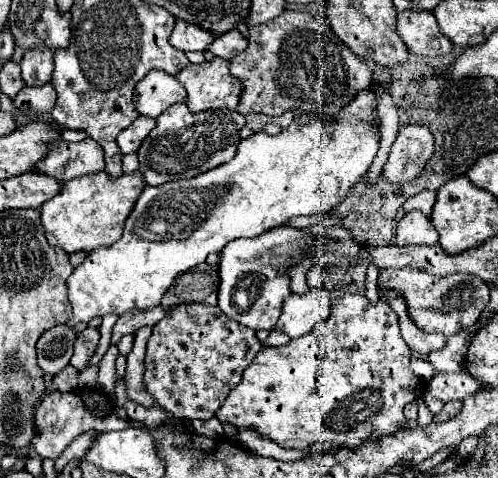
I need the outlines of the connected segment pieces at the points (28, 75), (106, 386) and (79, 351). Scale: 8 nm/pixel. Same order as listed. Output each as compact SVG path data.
M34 45L26 49L20 65L22 65L22 79L28 85L40 85L52 79L52 55L54 49L46 45Z
M110 345L110 349L106 351L106 355L100 361L100 377L98 377L98 383L100 383L100 389L106 395L112 395L114 385L116 385L116 367L114 367L116 357L118 357L118 349L116 349L116 345Z
M86 327L84 331L80 331L80 333L76 335L76 341L74 341L74 355L72 355L70 365L74 365L78 371L84 369L84 367L88 365L90 355L96 351L98 339L100 339L98 329Z

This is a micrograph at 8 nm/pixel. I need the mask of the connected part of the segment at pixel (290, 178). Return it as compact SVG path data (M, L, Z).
M362 91L340 111L340 115L320 117L318 113L308 111L302 113L308 121L294 119L278 135L260 131L248 139L242 139L232 161L198 177L168 181L158 187L146 185L134 205L134 211L126 219L122 239L110 247L90 251L88 259L78 265L68 279L68 299L74 311L74 319L70 323L88 323L96 315L104 317L108 313L122 315L126 311L154 309L160 305L162 295L178 275L204 263L210 253L220 253L228 241L238 237L258 237L264 231L290 221L292 217L326 213L340 205L354 183L366 175L378 153L380 125L376 111L376 95L372 91Z

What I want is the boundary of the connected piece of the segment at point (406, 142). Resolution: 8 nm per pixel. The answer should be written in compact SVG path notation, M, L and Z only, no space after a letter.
M426 125L400 127L392 151L384 165L382 177L390 183L412 181L422 173L430 157L434 155L434 137Z

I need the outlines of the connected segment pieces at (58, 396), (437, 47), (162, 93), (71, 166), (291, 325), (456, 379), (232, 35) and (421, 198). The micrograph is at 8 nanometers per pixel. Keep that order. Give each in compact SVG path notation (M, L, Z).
M50 391L50 393L44 393L40 405L36 407L36 413L34 413L34 425L36 425L36 435L32 439L32 447L34 451L40 455L40 457L50 457L50 459L58 459L62 455L62 451L70 445L70 441L88 431L88 429L98 429L98 431L112 431L112 429L124 429L128 427L128 415L122 411L118 413L110 413L106 419L100 419L96 415L92 415L82 399L68 391L68 393L62 393L62 391Z
M402 11L398 13L398 35L416 55L438 57L448 55L454 43L438 29L432 11Z
M150 71L134 89L134 103L140 115L156 119L170 105L184 101L186 91L166 71Z
M86 137L78 143L54 141L48 145L48 155L38 163L40 173L56 177L60 183L66 183L74 177L86 173L96 173L104 169L102 147Z
M310 287L310 293L292 295L290 299L286 299L282 315L274 329L290 337L302 337L318 321L326 319L328 313L330 313L328 291L320 287Z
M466 369L456 373L438 373L428 381L428 393L444 403L448 401L462 401L464 397L476 395L482 389L482 383L478 383Z
M234 29L234 31L228 31L228 33L220 35L220 37L216 37L214 43L212 43L208 49L210 49L214 55L218 55L218 57L232 59L232 57L236 57L240 51L244 51L246 47L248 47L248 39L246 39L238 29Z
M424 189L424 191L420 191L420 193L414 195L414 197L410 197L410 199L404 203L404 211L418 209L418 211L430 215L430 211L432 211L432 207L434 207L434 201L436 201L436 193Z

